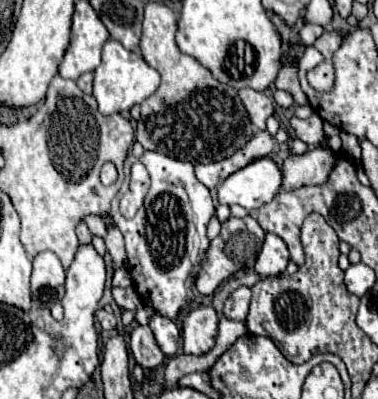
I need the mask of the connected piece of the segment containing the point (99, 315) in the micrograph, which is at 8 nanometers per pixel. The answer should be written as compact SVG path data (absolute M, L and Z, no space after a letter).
M98 309L98 311L96 311L96 319L100 321L102 329L106 329L106 331L116 329L116 317L114 317L112 313L108 313L108 311L104 311L104 309Z

